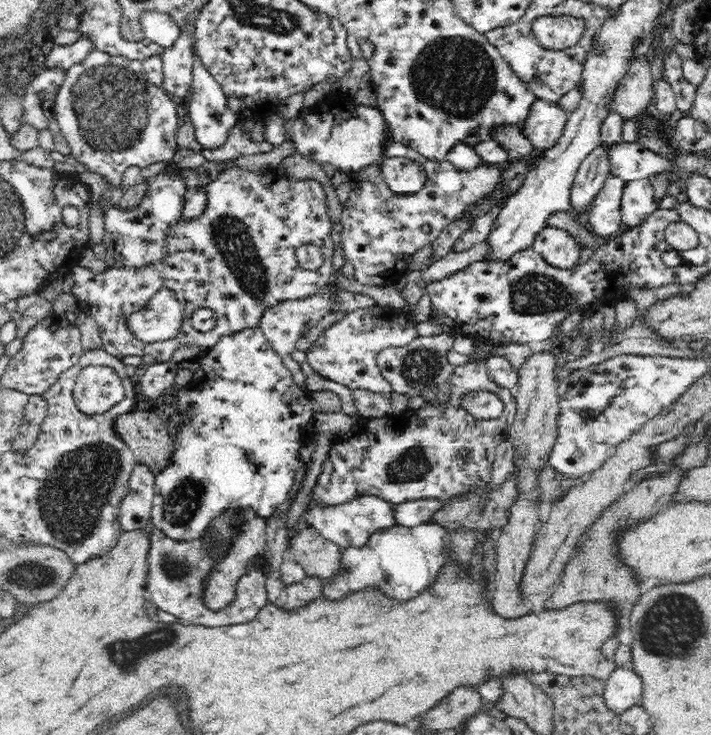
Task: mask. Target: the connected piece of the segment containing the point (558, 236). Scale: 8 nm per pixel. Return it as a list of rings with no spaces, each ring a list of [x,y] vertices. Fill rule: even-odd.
[[[544,228],[533,242],[533,250],[552,266],[568,268],[579,262],[580,241],[569,232],[558,228]]]

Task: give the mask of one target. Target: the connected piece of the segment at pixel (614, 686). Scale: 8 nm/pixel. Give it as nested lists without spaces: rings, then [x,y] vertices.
[[[614,666],[605,679],[604,698],[606,705],[620,714],[629,706],[642,702],[643,683],[632,668]]]

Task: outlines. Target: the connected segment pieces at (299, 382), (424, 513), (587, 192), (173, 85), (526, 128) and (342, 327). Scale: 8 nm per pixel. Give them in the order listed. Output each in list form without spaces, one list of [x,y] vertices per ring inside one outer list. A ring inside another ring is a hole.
[[[329,286],[325,291],[306,300],[286,301],[282,302],[282,304],[278,304],[277,307],[270,308],[270,310],[266,311],[265,315],[262,316],[259,324],[259,327],[265,334],[267,341],[277,352],[279,359],[290,373],[294,386],[305,392],[307,392],[308,388],[308,384],[306,384],[308,376],[306,376],[306,372],[302,370],[299,363],[290,361],[290,357],[294,352],[296,352],[296,341],[299,339],[299,328],[301,327],[301,324],[310,319],[310,321],[312,321],[312,326],[314,326],[327,314],[327,304],[329,303],[327,302],[329,299],[327,298],[329,295],[329,292],[327,292],[328,289]]]
[[[407,500],[391,504],[391,517],[398,526],[412,528],[424,524],[430,513],[441,505],[442,500]]]
[[[600,142],[591,150],[578,167],[572,185],[573,213],[582,219],[591,200],[603,187],[604,181],[611,175],[612,161],[610,161],[612,143]]]
[[[191,23],[189,31],[182,31],[178,42],[172,48],[164,49],[161,52],[163,60],[163,80],[161,82],[161,89],[170,96],[186,96],[188,90],[191,88],[192,82],[192,39],[190,38]]]
[[[534,99],[521,122],[520,134],[536,151],[549,149],[562,136],[567,116],[555,103]]]
[[[388,305],[360,308],[323,330],[308,346],[305,358],[314,370],[322,372],[322,375],[338,384],[344,384],[350,389],[368,389],[376,394],[390,396],[394,387],[382,375],[377,365],[377,356],[385,348],[408,344],[418,336],[415,325],[413,318]]]

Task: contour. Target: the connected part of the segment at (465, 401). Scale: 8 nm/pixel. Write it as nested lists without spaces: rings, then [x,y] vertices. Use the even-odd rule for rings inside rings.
[[[468,389],[457,400],[460,409],[475,420],[497,420],[501,418],[502,402],[488,389]]]

